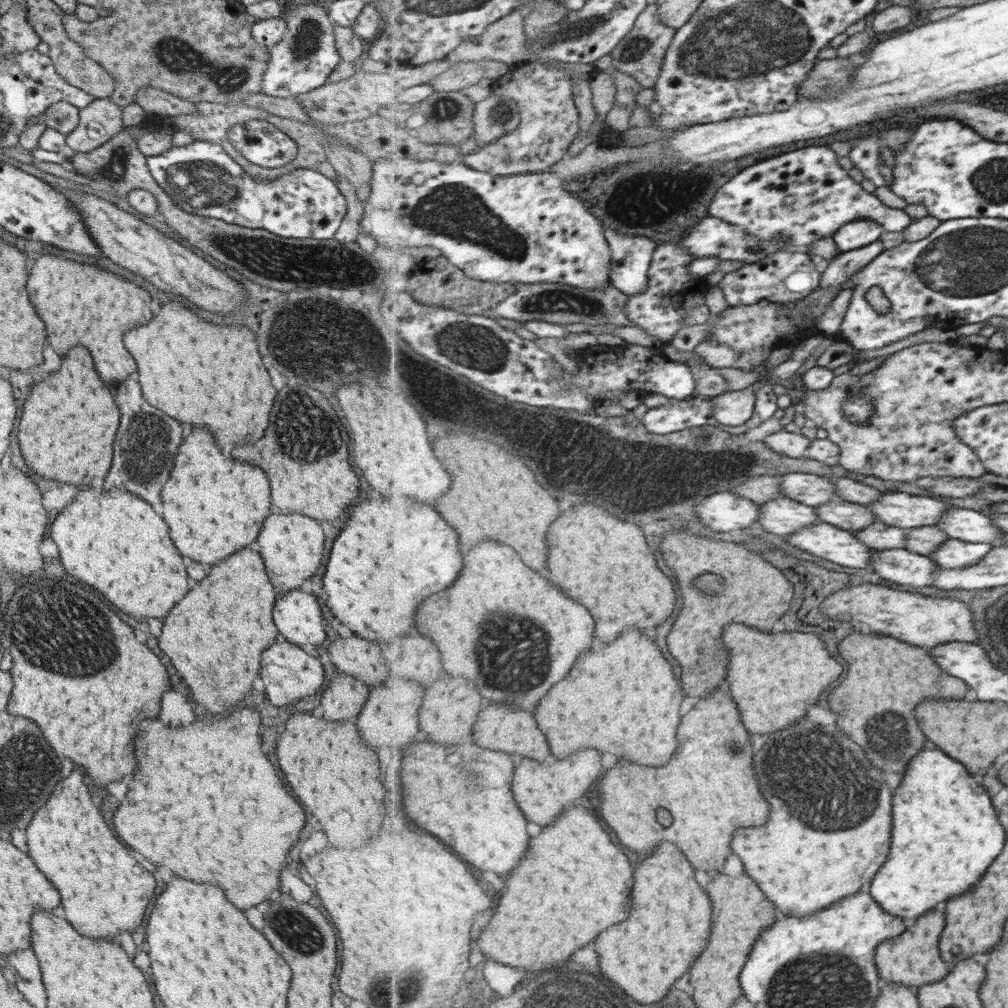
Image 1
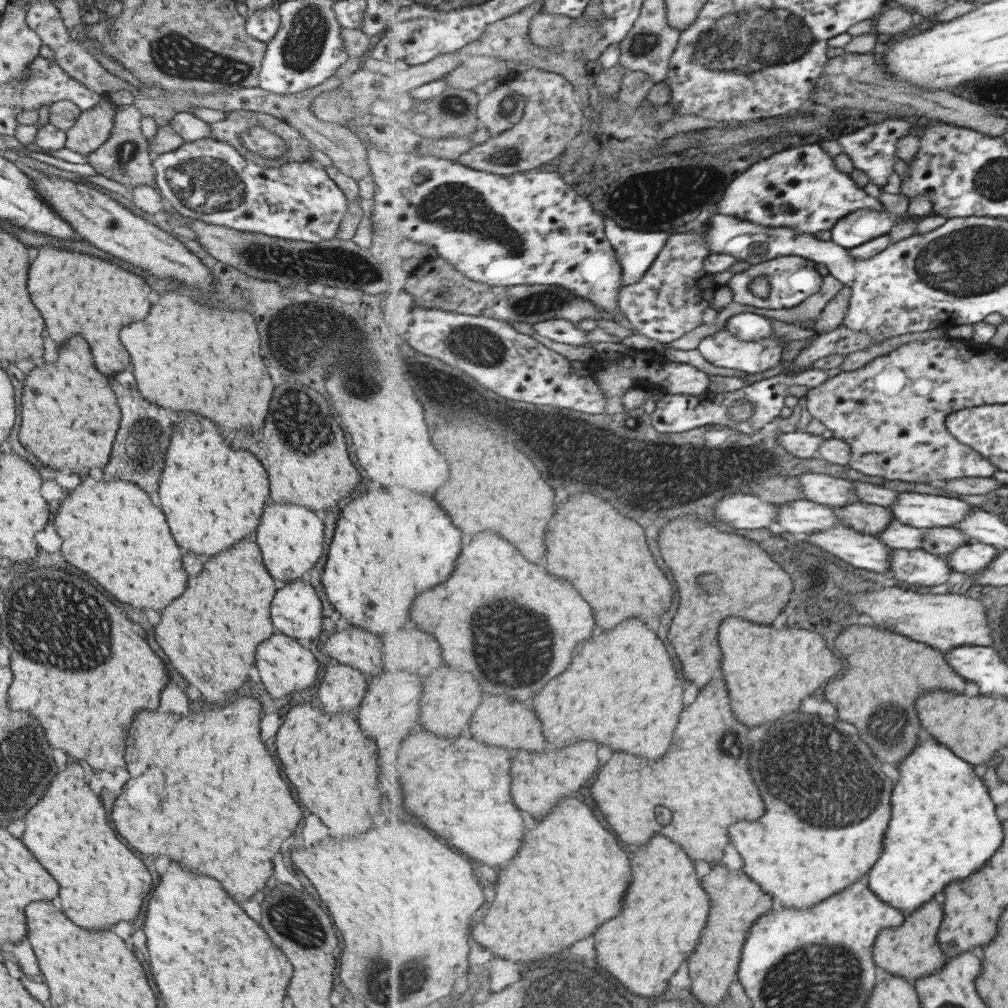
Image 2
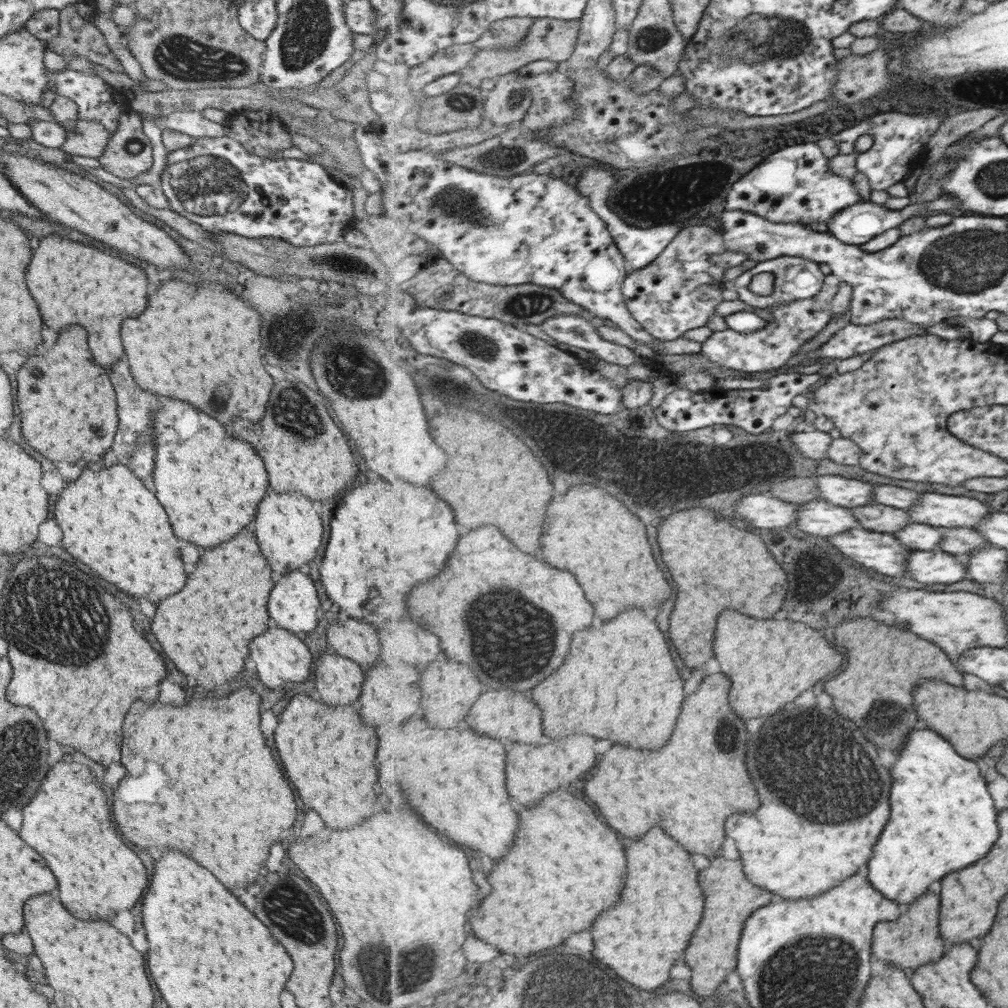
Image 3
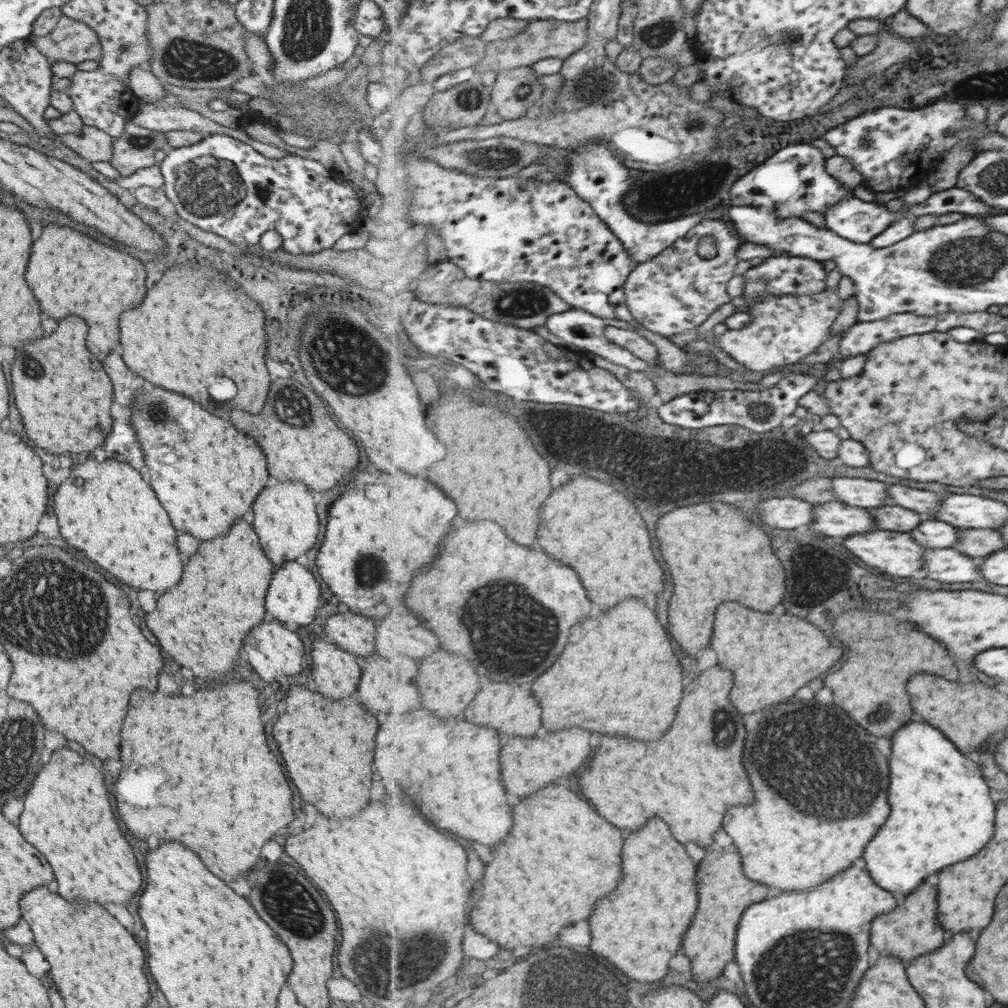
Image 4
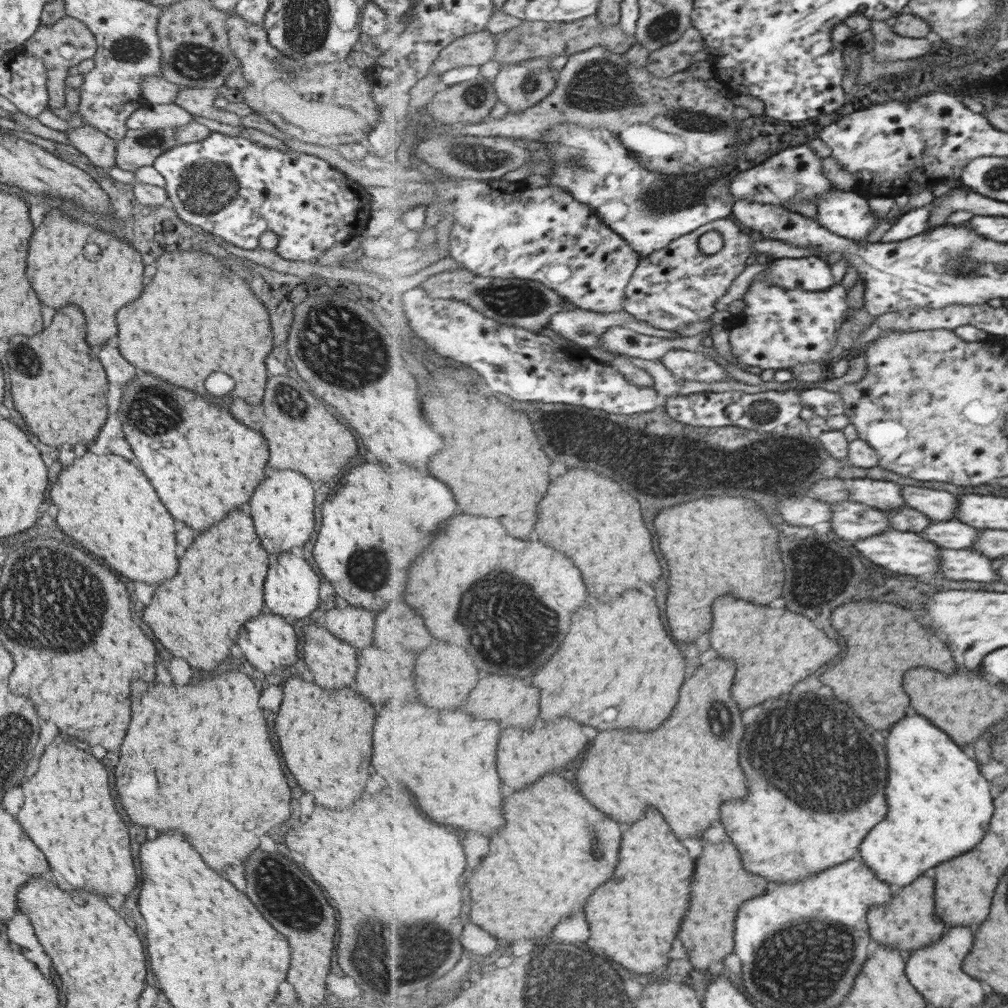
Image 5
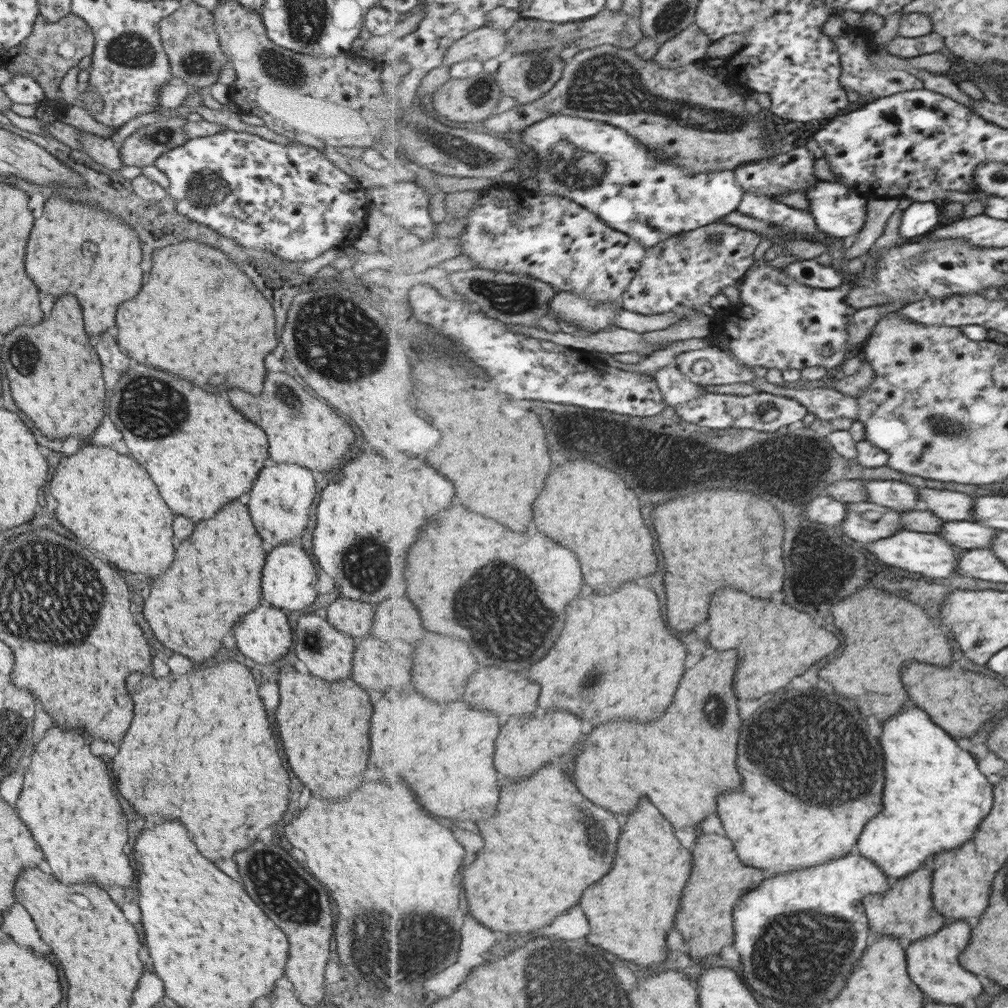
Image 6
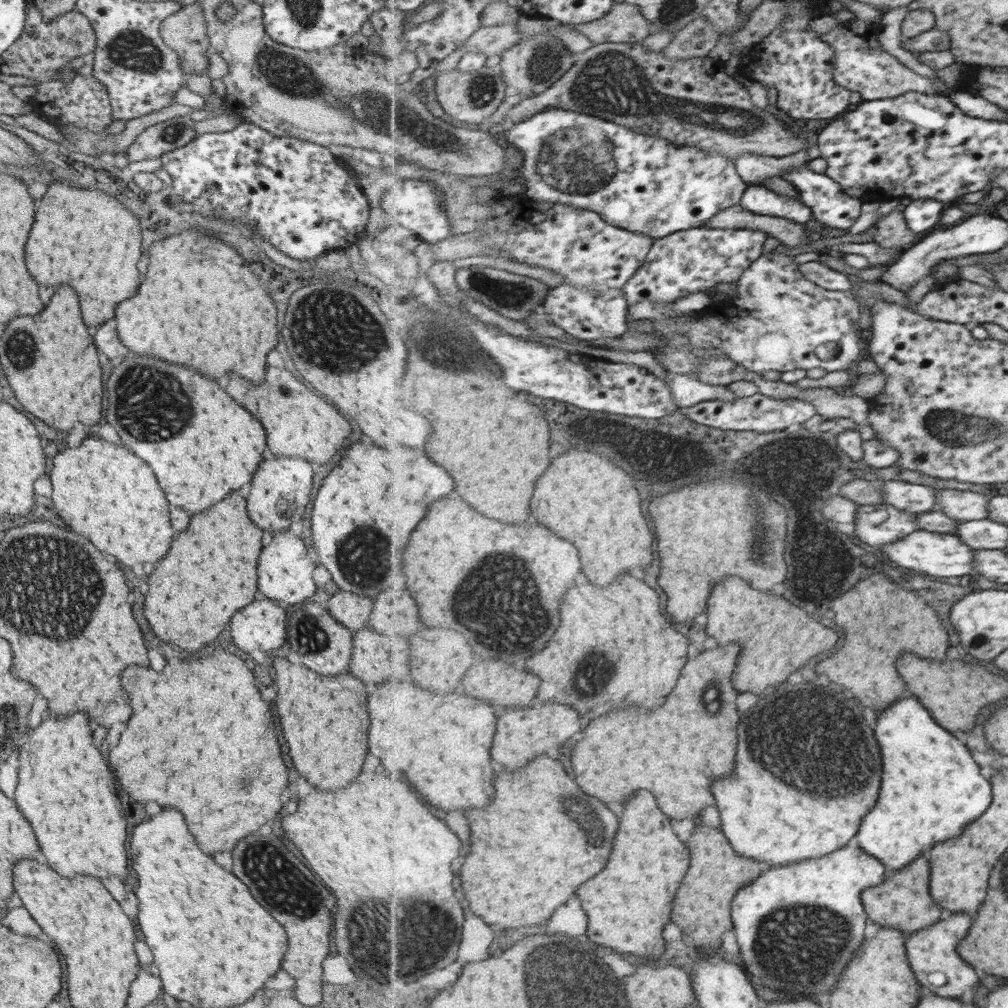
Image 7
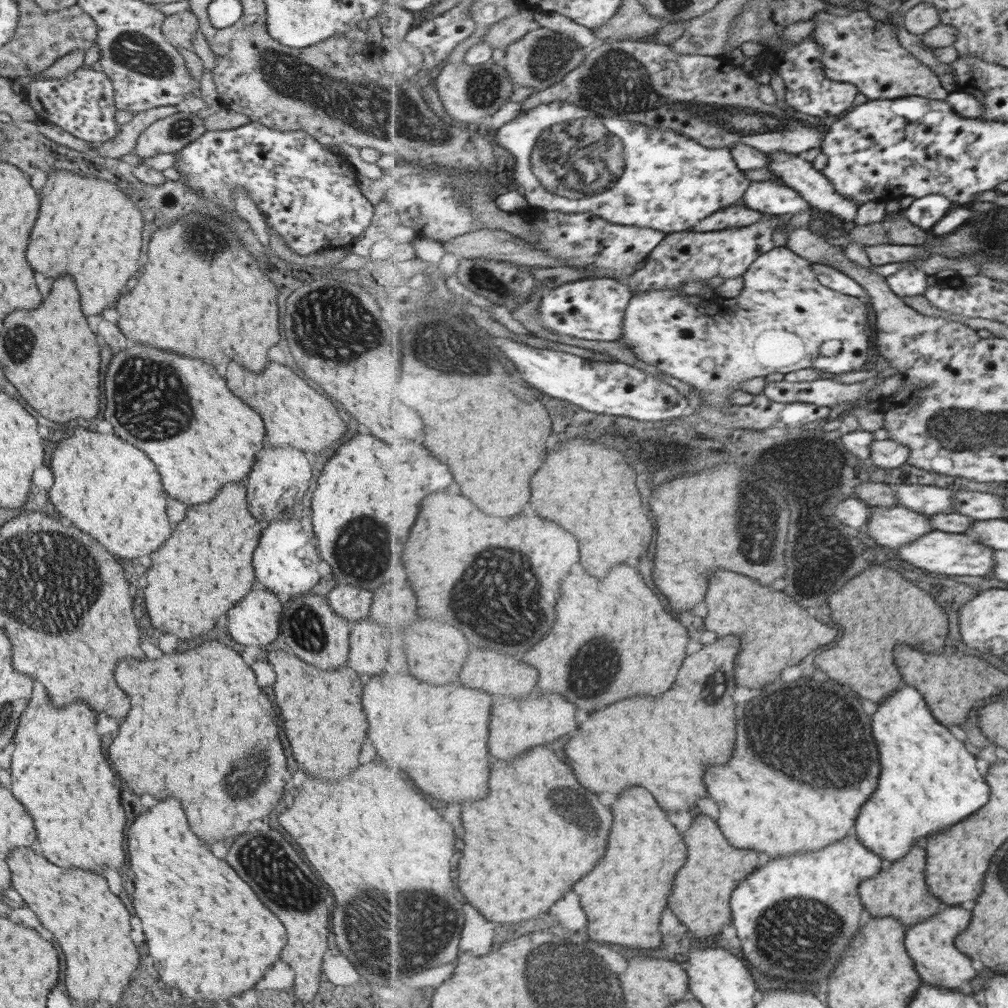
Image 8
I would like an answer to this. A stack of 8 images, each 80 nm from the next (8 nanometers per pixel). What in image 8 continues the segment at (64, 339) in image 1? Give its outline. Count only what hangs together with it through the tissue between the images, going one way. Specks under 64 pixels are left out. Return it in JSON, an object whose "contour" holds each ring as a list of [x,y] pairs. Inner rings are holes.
{"contour":[[[50,170],[46,174],[43,189],[40,190],[39,212],[31,228],[25,260],[33,272],[43,274],[45,278],[71,276],[79,298],[81,312],[85,316],[99,314],[123,292],[127,278],[133,278],[137,272],[137,258],[141,248],[141,214],[130,198],[121,192],[112,182],[92,176],[77,176],[66,170]]]}

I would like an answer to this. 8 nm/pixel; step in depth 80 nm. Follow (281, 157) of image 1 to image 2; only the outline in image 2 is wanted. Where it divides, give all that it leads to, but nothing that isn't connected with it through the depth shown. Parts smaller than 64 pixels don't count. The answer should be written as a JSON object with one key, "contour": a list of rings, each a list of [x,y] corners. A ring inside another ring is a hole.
{"contour":[[[249,128],[239,136],[243,150],[263,157],[263,159],[275,159],[285,153],[286,144],[283,139],[265,128]]]}

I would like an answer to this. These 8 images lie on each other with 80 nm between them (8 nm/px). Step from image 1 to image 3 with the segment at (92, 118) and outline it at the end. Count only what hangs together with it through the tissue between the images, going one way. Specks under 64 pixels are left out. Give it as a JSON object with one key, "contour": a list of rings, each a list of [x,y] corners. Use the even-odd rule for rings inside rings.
{"contour":[[[79,120],[75,122],[72,131],[64,131],[65,140],[60,150],[63,154],[97,159],[109,140],[111,133],[103,128],[99,122]]]}

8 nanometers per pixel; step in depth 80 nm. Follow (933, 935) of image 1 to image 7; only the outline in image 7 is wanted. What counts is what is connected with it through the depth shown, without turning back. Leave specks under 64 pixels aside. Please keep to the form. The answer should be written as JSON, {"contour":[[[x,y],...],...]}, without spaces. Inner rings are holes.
{"contour":[[[922,855],[904,869],[895,870],[893,877],[883,884],[867,889],[862,898],[868,918],[877,924],[902,930],[907,936],[936,925],[945,916],[939,903],[932,897],[932,865]]]}

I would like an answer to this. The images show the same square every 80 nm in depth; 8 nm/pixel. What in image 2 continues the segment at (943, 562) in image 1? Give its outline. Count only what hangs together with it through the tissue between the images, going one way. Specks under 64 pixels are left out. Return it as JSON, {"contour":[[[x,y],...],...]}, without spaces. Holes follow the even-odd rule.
{"contour":[[[971,542],[968,545],[960,546],[945,557],[948,557],[949,564],[957,574],[970,577],[985,572],[999,553],[1000,549],[993,545]]]}

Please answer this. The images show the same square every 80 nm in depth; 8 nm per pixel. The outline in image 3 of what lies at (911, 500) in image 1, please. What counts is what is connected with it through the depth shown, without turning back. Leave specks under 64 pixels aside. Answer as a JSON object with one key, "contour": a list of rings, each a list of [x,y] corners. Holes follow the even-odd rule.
{"contour":[[[923,493],[918,503],[907,511],[913,523],[943,528],[975,528],[987,515],[996,510],[967,496]]]}

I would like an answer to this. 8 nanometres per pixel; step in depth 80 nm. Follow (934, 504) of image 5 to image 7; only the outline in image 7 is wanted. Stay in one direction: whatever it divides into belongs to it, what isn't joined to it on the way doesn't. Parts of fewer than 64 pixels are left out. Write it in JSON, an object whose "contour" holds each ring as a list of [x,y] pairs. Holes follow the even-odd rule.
{"contour":[[[939,490],[936,492],[938,508],[944,514],[957,520],[983,520],[989,516],[990,498],[992,494],[977,492],[961,492],[961,490]]]}

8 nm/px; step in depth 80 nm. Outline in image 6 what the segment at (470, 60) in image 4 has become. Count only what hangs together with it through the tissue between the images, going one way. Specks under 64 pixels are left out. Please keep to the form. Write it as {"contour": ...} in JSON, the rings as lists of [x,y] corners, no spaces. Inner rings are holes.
{"contour":[[[483,27],[460,38],[453,46],[445,52],[443,60],[439,65],[454,65],[464,60],[476,58],[481,62],[491,60],[505,52],[508,48],[509,30]]]}

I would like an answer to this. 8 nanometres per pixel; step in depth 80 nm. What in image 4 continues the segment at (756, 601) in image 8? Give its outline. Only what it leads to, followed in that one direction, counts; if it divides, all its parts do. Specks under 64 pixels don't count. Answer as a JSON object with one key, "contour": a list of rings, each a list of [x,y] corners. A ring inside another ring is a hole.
{"contour":[[[725,601],[725,604],[719,606],[713,634],[711,645],[717,651],[721,666],[737,674],[735,690],[741,690],[741,694],[737,694],[733,704],[741,714],[759,712],[771,704],[789,700],[797,690],[805,686],[805,682],[819,678],[823,672],[829,672],[829,666],[833,668],[843,656],[843,650],[835,648],[823,632],[801,617],[787,611],[782,615],[753,612],[747,606],[733,601]],[[755,689],[763,690],[753,692]],[[763,700],[765,708],[759,708]]]}

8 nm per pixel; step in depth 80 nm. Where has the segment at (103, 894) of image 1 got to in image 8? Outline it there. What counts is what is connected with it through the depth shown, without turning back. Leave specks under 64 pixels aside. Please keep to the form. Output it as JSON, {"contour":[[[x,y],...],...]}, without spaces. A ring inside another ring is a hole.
{"contour":[[[47,702],[37,708],[27,706],[13,740],[11,794],[31,816],[39,836],[35,840],[47,862],[81,864],[59,868],[99,872],[103,866],[117,864],[119,868],[123,864],[125,816],[117,796],[121,780],[101,754],[93,720],[95,714],[85,702],[73,702],[63,710],[51,708]]]}

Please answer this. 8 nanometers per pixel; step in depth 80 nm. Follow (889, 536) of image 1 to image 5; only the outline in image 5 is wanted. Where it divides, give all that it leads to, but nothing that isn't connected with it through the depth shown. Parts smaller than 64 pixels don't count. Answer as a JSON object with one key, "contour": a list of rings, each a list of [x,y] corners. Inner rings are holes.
{"contour":[[[959,519],[948,521],[933,521],[921,535],[925,535],[931,542],[935,542],[940,548],[969,549],[980,537],[981,528],[961,522]]]}

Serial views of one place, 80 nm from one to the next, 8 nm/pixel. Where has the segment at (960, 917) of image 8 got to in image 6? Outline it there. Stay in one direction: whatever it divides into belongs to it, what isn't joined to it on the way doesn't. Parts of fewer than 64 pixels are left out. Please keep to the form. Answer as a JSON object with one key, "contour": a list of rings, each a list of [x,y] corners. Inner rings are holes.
{"contour":[[[965,920],[953,922],[951,926],[942,928],[940,932],[927,938],[916,940],[915,943],[906,944],[908,955],[908,973],[913,982],[924,992],[927,999],[941,1004],[962,1005],[967,1000],[979,998],[985,988],[977,976],[963,968],[959,962],[961,952],[969,946],[971,940],[971,926]]]}

